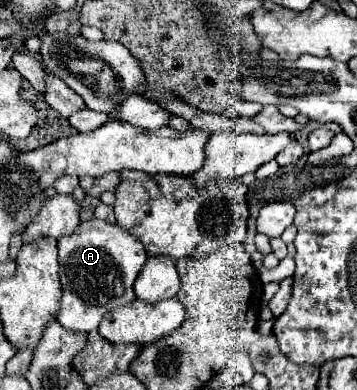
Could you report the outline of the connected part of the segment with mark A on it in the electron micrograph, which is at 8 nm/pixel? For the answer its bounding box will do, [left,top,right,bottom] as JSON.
[57,217,147,331]

